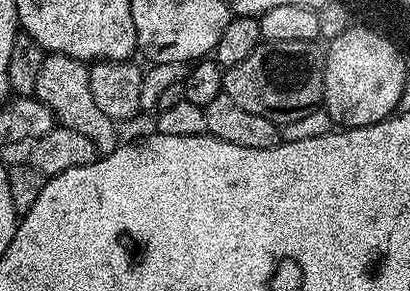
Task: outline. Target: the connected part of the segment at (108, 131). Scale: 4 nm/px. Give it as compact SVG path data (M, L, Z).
M50 53L46 56L43 67L39 71L39 79L35 83L35 96L43 101L54 115L56 124L62 129L79 131L79 135L87 135L91 143L102 153L107 154L118 148L118 122L112 121L95 103L95 95L91 95L89 86L89 65L76 61L62 53Z

